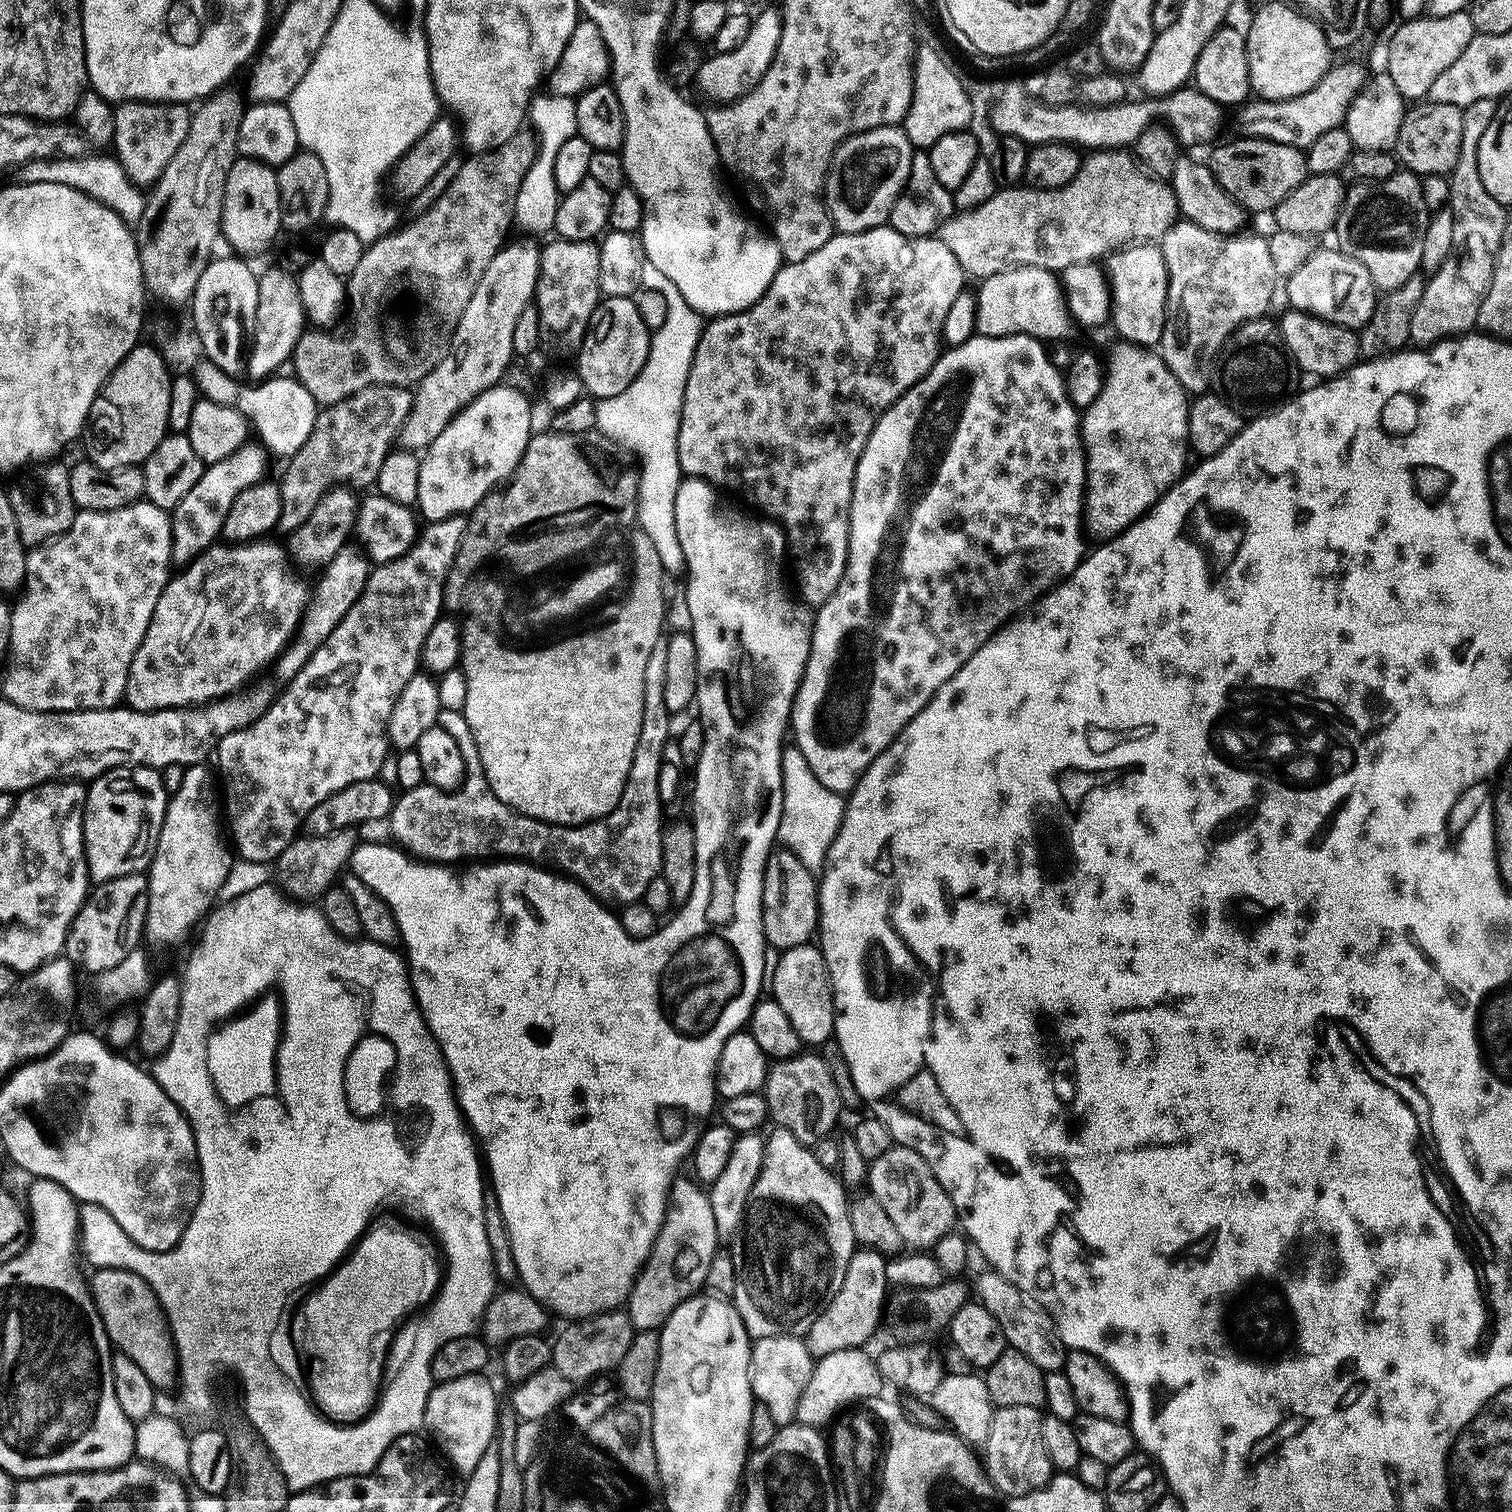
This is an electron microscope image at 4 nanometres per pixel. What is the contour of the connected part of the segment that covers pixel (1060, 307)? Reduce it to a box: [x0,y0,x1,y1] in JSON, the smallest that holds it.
[975,266,1070,342]

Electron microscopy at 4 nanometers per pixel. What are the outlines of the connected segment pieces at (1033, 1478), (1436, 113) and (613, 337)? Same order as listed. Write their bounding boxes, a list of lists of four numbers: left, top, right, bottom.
[[982,1406,1054,1497],[1394,99,1464,176],[575,296,650,401]]

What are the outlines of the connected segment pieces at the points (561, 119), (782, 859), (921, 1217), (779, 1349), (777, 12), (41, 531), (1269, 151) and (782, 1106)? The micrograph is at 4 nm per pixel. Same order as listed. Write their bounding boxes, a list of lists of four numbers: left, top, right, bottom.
[[514,95,576,233],[762,846,820,950],[866,1146,957,1250],[748,1336,814,1426],[695,8,784,102],[7,462,78,546],[1206,138,1308,213],[762,1054,842,1146]]

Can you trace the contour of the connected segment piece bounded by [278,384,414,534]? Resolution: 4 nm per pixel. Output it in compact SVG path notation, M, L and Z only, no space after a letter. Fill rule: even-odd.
M375 384L358 390L342 402L321 407L316 413L314 430L310 430L310 438L306 438L302 450L295 452L287 461L288 469L285 470L284 477L279 477L278 483L282 494L279 531L282 530L285 534L295 532L298 526L302 526L302 522L306 522L306 518L310 518L314 506L318 506L318 502L332 488L347 485L349 482L353 485L375 485L378 470L382 470L382 462L386 462L388 453L393 451L402 426L412 410L413 397L413 393L407 388Z

